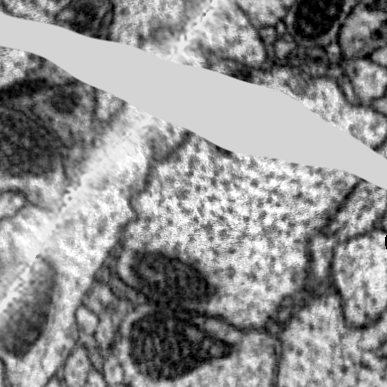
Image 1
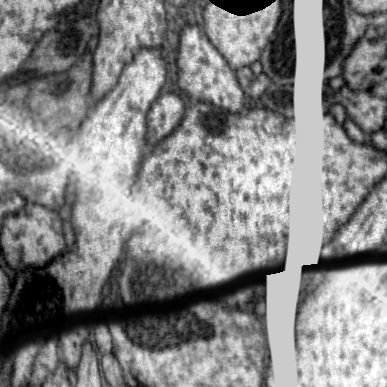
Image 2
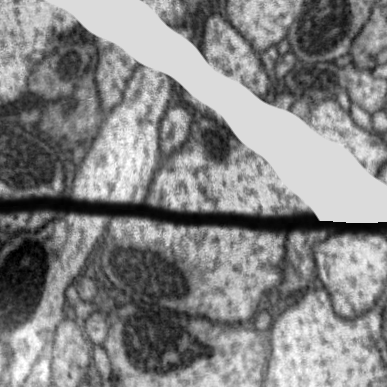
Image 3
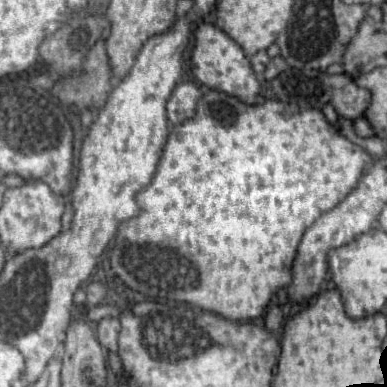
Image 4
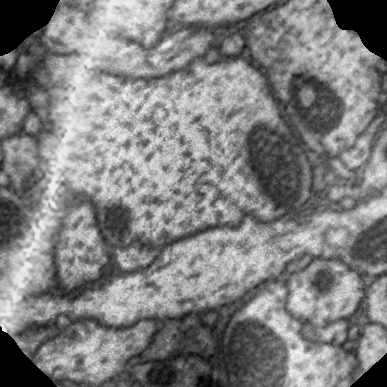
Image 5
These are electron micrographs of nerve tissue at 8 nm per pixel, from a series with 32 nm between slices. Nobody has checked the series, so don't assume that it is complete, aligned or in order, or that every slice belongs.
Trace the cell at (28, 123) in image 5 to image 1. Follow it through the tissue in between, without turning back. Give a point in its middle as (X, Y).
(386, 105)

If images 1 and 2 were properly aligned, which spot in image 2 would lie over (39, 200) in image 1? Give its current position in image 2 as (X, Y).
(42, 199)

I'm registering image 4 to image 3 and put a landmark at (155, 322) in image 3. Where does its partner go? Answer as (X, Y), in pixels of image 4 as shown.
(169, 314)

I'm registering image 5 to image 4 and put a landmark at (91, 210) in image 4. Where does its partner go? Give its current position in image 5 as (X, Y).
(277, 251)

